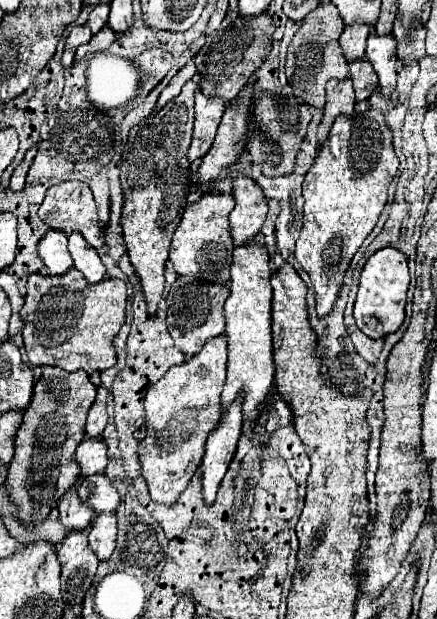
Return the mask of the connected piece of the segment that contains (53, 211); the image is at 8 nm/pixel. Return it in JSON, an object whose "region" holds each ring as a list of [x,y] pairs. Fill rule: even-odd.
{"region":[[[63,181],[63,183],[57,183],[55,187],[47,189],[45,199],[39,205],[39,217],[51,229],[57,229],[57,231],[63,231],[63,233],[71,233],[71,229],[77,229],[85,237],[85,241],[93,249],[97,249],[97,251],[103,247],[103,241],[105,241],[103,227],[99,223],[97,205],[93,201],[93,193],[91,193],[91,189],[89,189],[87,183],[81,183],[81,181]]]}

